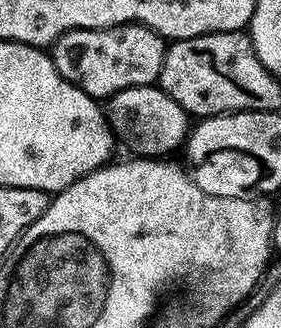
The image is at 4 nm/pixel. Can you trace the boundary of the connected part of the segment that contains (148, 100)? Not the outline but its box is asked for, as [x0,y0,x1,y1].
[106,85,190,157]

